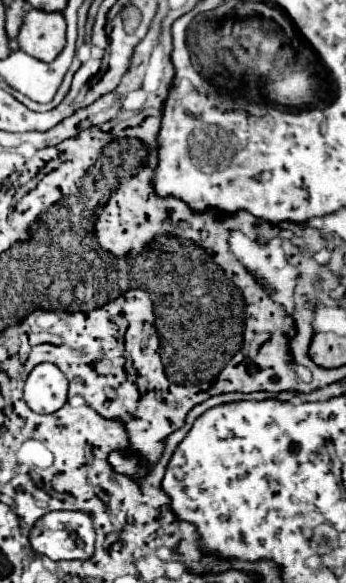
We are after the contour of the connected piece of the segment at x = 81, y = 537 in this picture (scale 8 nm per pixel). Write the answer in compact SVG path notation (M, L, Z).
M53 511L43 515L31 529L31 545L39 555L45 555L53 561L59 559L89 559L95 547L95 529L93 521L83 511Z

